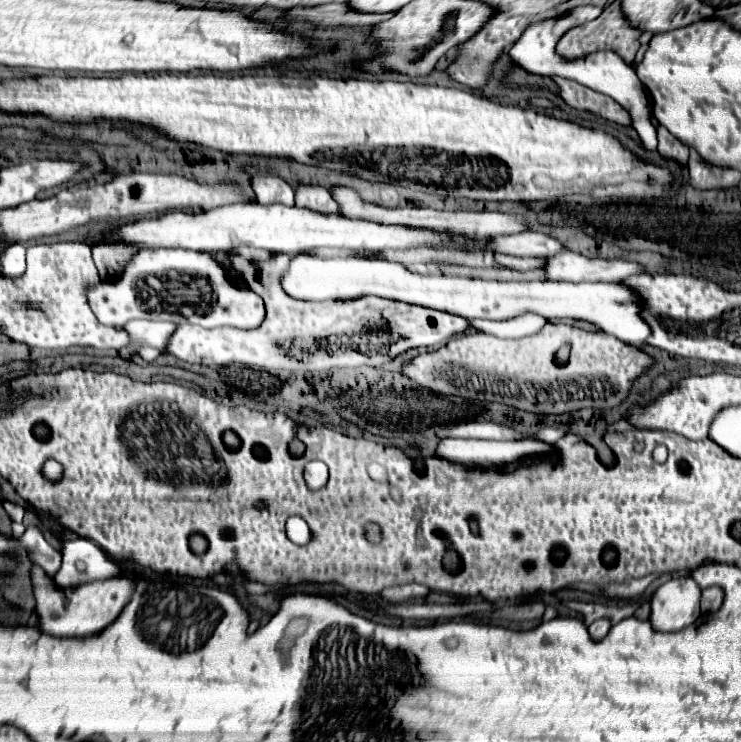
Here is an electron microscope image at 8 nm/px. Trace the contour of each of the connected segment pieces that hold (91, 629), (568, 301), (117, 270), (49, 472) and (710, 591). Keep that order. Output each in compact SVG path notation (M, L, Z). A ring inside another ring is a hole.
M34 567L34 595L38 601L36 613L40 615L40 629L52 637L88 637L100 633L102 629L106 629L106 625L118 619L126 603L130 603L136 585L138 581L134 575L120 575L60 591L40 567Z
M298 255L292 259L288 273L282 277L284 291L290 293L296 299L314 299L314 301L326 301L326 299L358 299L364 295L376 295L390 300L414 303L422 307L432 307L432 309L442 309L454 315L462 315L466 319L480 317L480 319L494 319L494 321L504 321L512 319L524 311L538 313L546 317L548 321L552 319L582 319L594 323L598 329L616 335L624 343L644 347L646 339L652 335L650 325L642 317L642 305L644 299L640 293L634 293L632 287L624 283L564 283L564 281L486 281L486 279L468 279L468 277L448 277L448 275L416 275L408 271L400 263L390 263L390 261L376 259L320 259L312 255ZM300 273L306 277L304 283L300 283Z
M98 243L92 247L92 259L100 273L100 279L112 279L122 273L122 267L128 267L130 259L134 259L140 251L148 247L142 245L124 245L124 243Z
M46 461L44 463L44 469L42 469L42 475L48 479L48 481L62 481L62 475L64 475L64 471L62 471L62 465L58 463L58 461Z
M708 587L708 589L702 591L700 605L702 605L702 611L704 613L718 611L720 605L722 605L722 601L724 601L724 591L720 587Z

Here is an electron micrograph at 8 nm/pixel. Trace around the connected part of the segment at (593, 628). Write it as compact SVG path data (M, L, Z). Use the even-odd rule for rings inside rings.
M600 619L600 621L594 621L594 623L588 627L588 633L590 633L590 637L592 637L594 641L600 641L600 639L606 637L608 629L610 629L610 621Z

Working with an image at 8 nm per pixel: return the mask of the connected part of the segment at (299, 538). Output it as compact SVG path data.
M290 517L288 523L286 523L286 533L288 533L288 539L294 543L294 545L308 545L312 541L312 535L310 535L310 527L306 525L304 519L300 517Z

